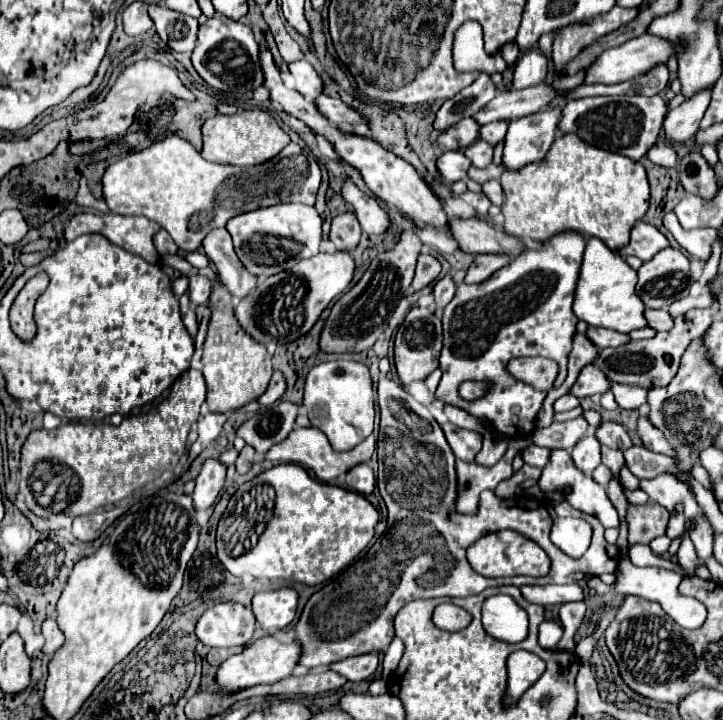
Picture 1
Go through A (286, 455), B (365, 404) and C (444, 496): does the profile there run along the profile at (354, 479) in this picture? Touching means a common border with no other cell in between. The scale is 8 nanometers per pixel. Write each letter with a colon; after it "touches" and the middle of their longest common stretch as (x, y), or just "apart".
A: touches (355, 465)
B: apart
C: touches (375, 477)

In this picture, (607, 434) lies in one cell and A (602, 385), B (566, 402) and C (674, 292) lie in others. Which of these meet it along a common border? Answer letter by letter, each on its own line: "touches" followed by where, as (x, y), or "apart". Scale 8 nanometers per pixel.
A: apart
B: apart
C: apart

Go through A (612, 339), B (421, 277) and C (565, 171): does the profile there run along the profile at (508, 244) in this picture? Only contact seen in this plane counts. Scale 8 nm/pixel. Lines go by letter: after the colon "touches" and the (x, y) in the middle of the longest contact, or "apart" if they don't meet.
A: apart
B: apart
C: touches (512, 235)

